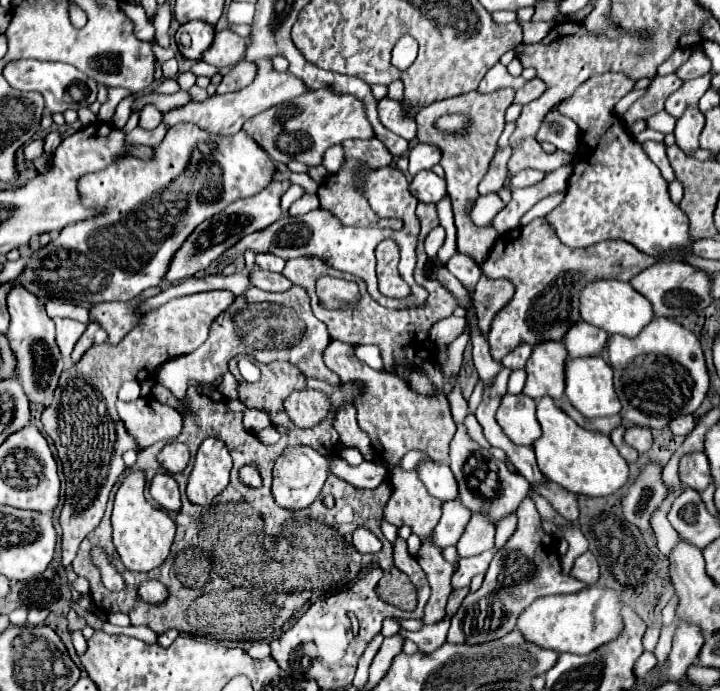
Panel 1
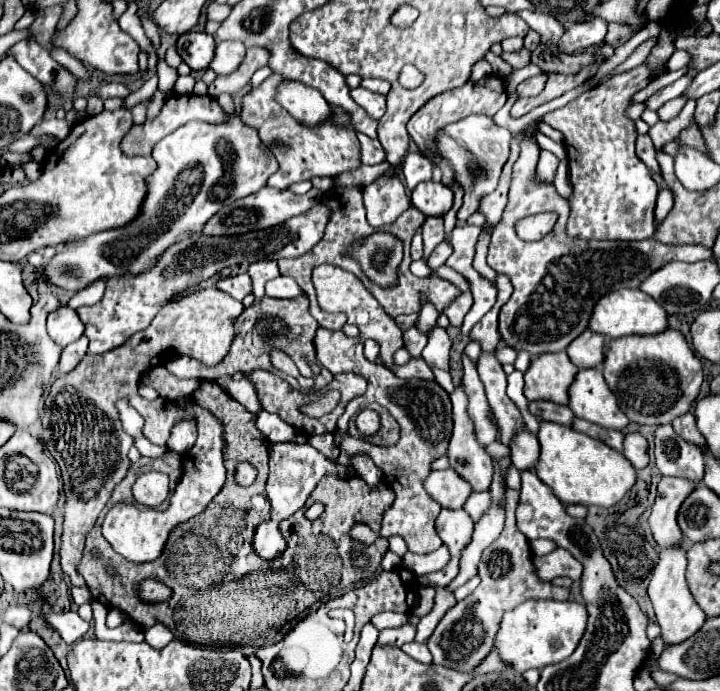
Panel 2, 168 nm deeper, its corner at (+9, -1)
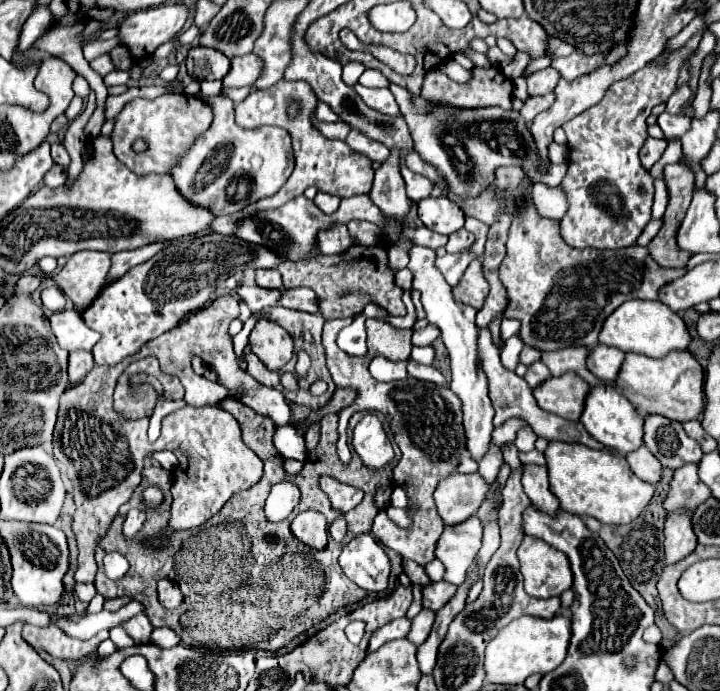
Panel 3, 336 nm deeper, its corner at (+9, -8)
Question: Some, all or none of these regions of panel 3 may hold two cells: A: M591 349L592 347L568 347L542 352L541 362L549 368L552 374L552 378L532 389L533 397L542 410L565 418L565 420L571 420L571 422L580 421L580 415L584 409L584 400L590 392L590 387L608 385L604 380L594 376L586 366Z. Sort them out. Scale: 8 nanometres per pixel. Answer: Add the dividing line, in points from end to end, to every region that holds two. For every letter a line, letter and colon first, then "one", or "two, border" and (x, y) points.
A: two, border (552, 376), (572, 372), (578, 375), (589, 387)

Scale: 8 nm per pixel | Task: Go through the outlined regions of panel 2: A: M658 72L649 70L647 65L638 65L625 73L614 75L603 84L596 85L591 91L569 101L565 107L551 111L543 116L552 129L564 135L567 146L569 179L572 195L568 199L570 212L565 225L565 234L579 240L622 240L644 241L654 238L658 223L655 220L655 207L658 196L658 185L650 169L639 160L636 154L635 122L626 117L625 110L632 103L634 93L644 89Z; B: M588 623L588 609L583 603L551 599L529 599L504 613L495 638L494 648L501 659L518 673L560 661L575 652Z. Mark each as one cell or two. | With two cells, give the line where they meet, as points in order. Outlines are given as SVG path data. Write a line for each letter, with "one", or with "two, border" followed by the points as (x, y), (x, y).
A: one
B: one

